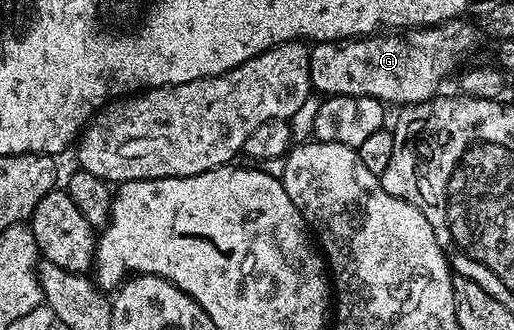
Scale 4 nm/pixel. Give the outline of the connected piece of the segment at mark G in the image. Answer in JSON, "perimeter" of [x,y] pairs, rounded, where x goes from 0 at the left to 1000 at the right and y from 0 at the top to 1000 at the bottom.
{"perimeter":[[[891,52],[852,70],[848,82],[807,82],[778,100],[728,100],[693,118],[609,130],[601,158],[607,273],[632,294],[722,294],[751,318],[827,312],[860,273],[858,248],[907,188],[903,179],[911,173],[912,152],[934,148],[938,85],[909,61]]]}

